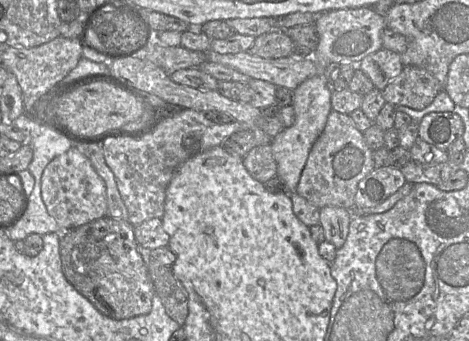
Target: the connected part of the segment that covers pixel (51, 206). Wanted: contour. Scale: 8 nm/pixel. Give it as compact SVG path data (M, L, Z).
M75 144L44 168L41 196L48 214L57 222L61 231L71 230L107 216L105 183Z

